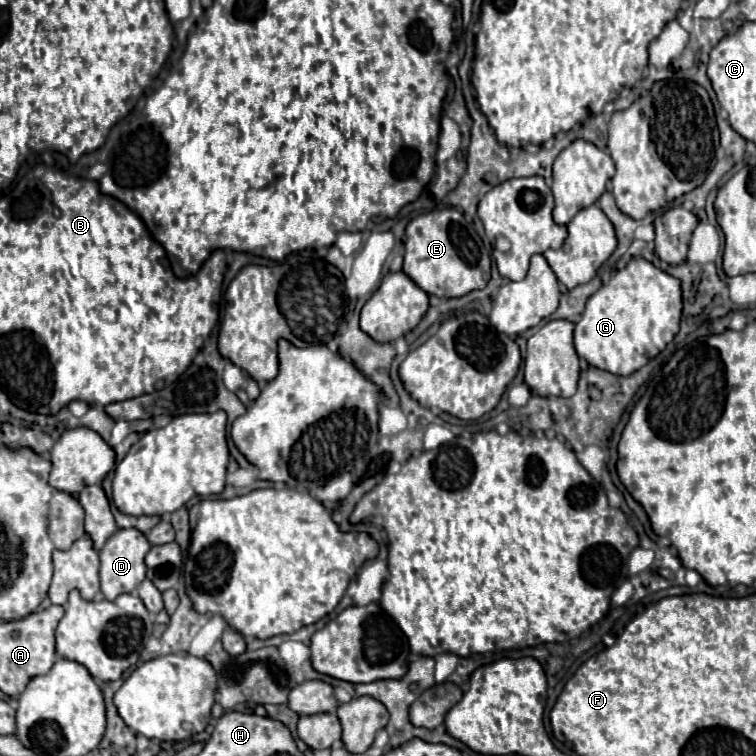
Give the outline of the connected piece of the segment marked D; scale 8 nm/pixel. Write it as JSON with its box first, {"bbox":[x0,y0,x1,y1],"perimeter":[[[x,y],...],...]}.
{"bbox":[99,529,151,601],"perimeter":[[[119,529],[117,533],[113,533],[105,547],[99,551],[101,557],[101,567],[99,567],[99,577],[101,577],[101,591],[105,595],[105,599],[113,601],[117,595],[121,593],[133,593],[141,581],[145,579],[147,567],[145,567],[145,555],[151,549],[151,543],[147,541],[147,537],[139,531],[139,529]]]}

